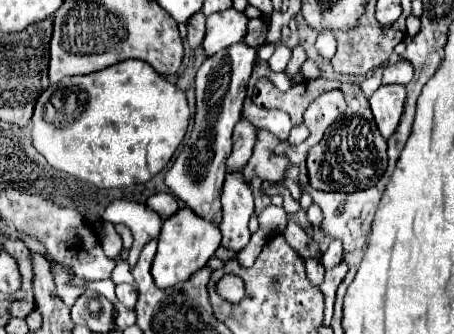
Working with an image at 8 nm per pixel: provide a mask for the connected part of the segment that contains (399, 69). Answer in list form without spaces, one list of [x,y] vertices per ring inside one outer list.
[[[395,60],[383,68],[383,84],[409,84],[413,78],[413,66],[405,60]]]

